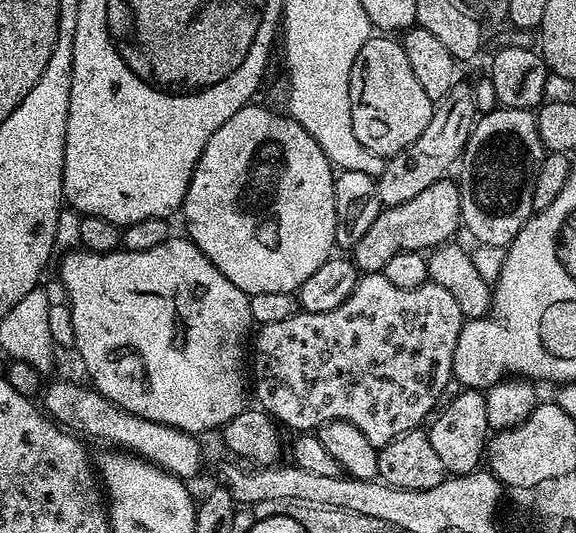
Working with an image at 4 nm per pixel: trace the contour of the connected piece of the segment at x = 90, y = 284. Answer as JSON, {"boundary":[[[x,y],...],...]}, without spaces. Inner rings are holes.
{"boundary":[[[188,238],[164,240],[159,246],[151,246],[151,250],[142,252],[86,252],[76,250],[69,252],[61,260],[61,284],[69,295],[69,320],[73,323],[73,340],[77,343],[77,352],[81,355],[81,364],[89,375],[88,383],[103,396],[139,418],[149,419],[151,422],[163,423],[192,434],[209,432],[212,428],[224,429],[235,414],[245,411],[245,388],[247,392],[247,341],[254,331],[255,325],[251,318],[251,302],[249,296],[235,282],[227,282],[223,274],[209,261],[207,254],[199,250]]]}

